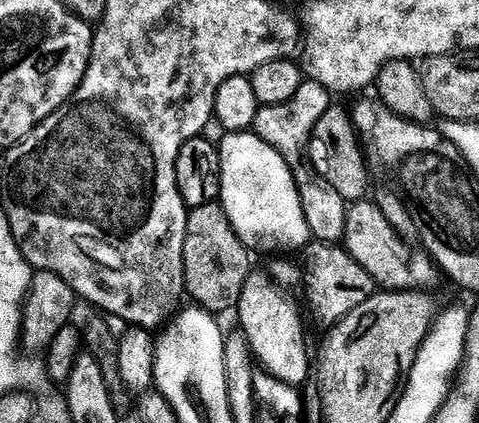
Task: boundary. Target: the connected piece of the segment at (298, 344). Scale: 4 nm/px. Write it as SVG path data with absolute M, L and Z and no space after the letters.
M248 273L247 279L244 280L243 291L237 303L239 310L239 322L243 325L241 334L246 339L247 345L254 361L262 367L266 373L271 374L277 380L284 382L285 385L294 388L301 387L303 381L309 378L309 362L307 366L307 342L303 339L303 322L299 319L297 311L291 307L291 302L275 287L275 282L267 274Z

